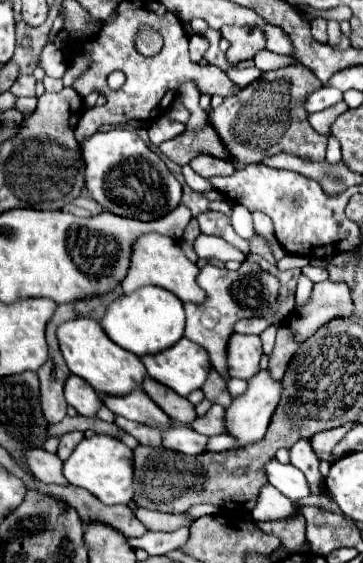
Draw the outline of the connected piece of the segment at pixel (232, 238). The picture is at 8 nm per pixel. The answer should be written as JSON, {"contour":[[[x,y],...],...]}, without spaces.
{"contour":[[[208,210],[208,212],[198,214],[198,222],[200,222],[202,234],[220,236],[220,238],[224,238],[228,244],[232,244],[234,248],[238,248],[238,250],[242,250],[242,252],[248,252],[248,240],[240,238],[240,236],[234,232],[234,228],[232,228],[232,224],[230,224],[230,218],[228,218],[226,214]]]}

